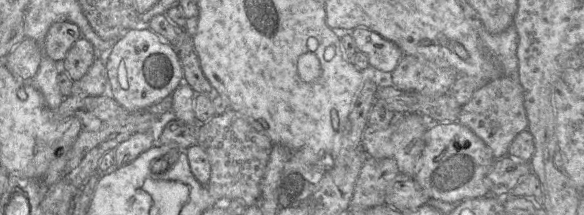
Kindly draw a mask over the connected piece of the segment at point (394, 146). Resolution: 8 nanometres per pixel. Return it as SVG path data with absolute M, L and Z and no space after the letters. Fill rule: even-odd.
M397 113L385 129L373 129L369 124L362 136L361 147L369 157L392 158L401 175L414 177L420 169L420 157L425 145L425 132L432 124L426 116L412 113Z

